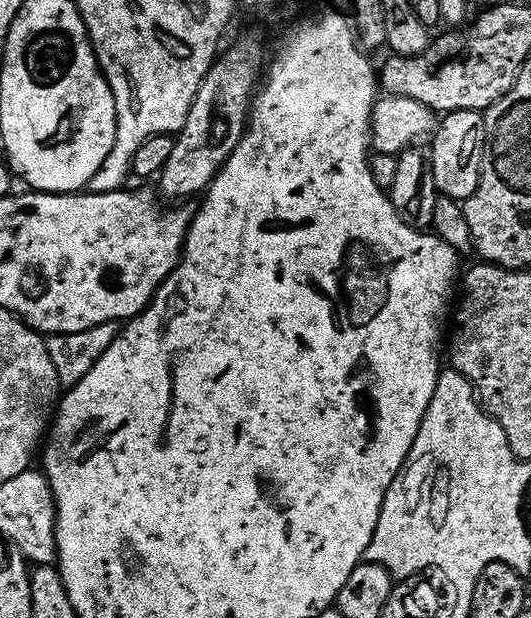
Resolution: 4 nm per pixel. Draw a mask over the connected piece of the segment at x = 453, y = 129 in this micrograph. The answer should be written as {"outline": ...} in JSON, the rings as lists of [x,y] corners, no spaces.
{"outline":[[[448,112],[435,132],[435,145],[430,145],[431,173],[440,196],[465,202],[479,189],[483,162],[487,159],[487,117],[481,112]]]}

